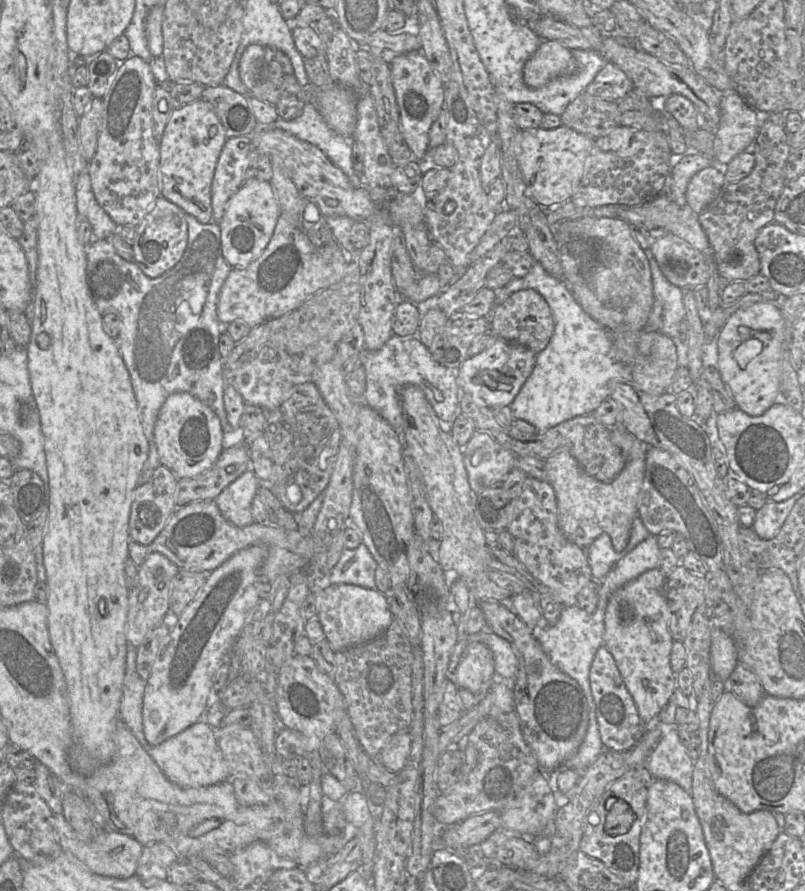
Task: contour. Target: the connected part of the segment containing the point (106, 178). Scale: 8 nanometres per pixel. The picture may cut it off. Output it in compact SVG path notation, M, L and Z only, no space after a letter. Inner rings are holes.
M131 53L115 71L102 98L96 151L87 171L97 203L117 226L137 226L159 193L159 142L153 135L152 101L157 81L149 62Z

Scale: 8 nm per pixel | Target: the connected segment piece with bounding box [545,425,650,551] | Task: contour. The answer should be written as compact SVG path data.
M622 425L610 428L611 441L617 446L627 447L631 458L609 482L602 482L588 475L568 449L557 449L545 459L547 481L554 488L557 498L559 527L568 540L583 549L587 549L600 534L607 533L614 549L624 550L628 545L633 520L638 516L637 504L645 475L646 453L650 445L638 440Z

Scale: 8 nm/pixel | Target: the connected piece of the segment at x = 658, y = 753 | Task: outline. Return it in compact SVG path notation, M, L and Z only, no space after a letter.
M675 726L667 727L646 761L646 767L654 779L672 781L685 791L691 791L694 760L680 742Z

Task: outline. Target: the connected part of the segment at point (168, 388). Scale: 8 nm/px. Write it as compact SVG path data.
M187 213L185 219L188 232L185 251L177 264L162 275L147 277L134 261L121 258L108 240L92 239L86 247L86 282L99 313L115 313L120 319L119 333L114 340L129 371L148 442L153 442L155 422L167 397L173 393L187 392L209 406L218 416L224 432L223 449L226 449L245 442L241 431L234 430L227 420L223 401L227 382L223 373L224 359L218 346L223 332L223 325L216 312L218 296L232 268L222 256L218 224L202 224Z

